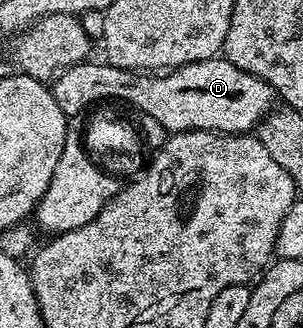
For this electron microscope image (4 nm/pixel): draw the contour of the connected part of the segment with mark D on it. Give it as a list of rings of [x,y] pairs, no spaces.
[[[223,58],[190,62],[159,74],[119,68],[107,62],[92,63],[70,66],[51,81],[54,102],[58,102],[69,118],[75,118],[79,112],[87,113],[101,102],[125,100],[150,119],[157,120],[168,134],[190,130],[248,134],[268,115],[274,104],[272,87],[266,81],[246,74],[246,70],[238,70],[238,66]]]

